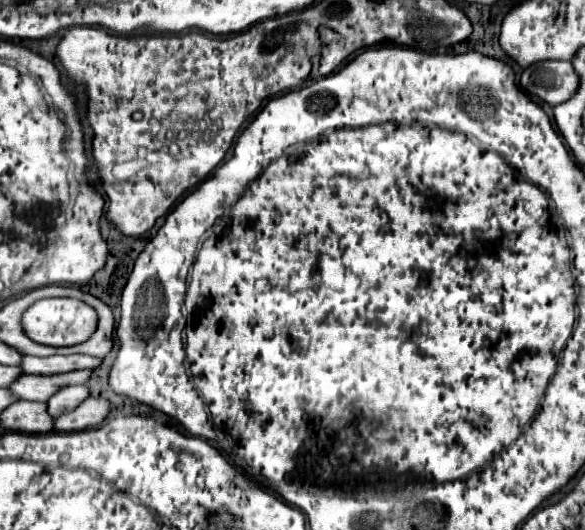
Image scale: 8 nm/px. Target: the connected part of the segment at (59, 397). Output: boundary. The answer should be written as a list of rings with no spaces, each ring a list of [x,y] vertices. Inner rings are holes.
[[[85,385],[63,387],[49,399],[49,413],[55,417],[55,415],[61,415],[63,411],[71,411],[79,403],[83,403],[83,399],[87,399],[87,397],[89,397],[89,387],[85,387]]]

